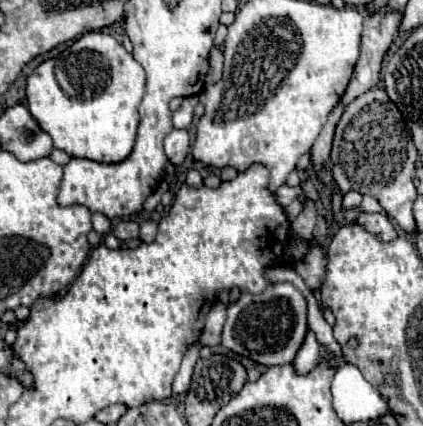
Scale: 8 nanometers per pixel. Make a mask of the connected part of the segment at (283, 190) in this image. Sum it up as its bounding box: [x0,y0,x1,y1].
[275,184,307,204]

